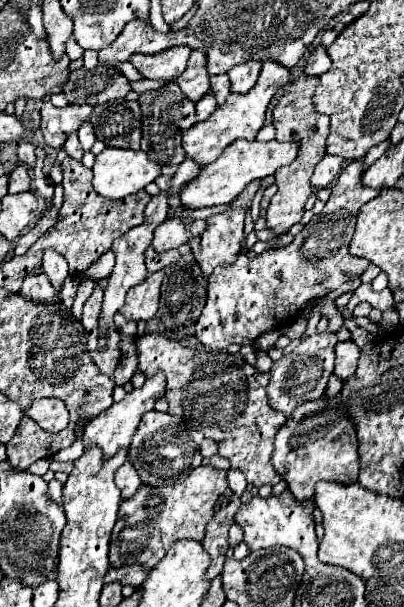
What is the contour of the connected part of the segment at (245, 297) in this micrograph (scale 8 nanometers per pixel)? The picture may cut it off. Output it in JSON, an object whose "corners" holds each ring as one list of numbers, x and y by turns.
{"corners":[[351,161,341,171,341,175,333,187,331,199,325,203,323,211,319,215,315,215,311,219,311,223,307,223,303,227,303,231,295,237,295,241,291,245,281,247,277,251,265,251,257,259,249,259,247,255,239,255,239,259,233,265,217,267,213,271,213,275,209,277,209,287,207,287,207,303,203,307,199,321,195,323,195,331,197,331,195,335,205,347,227,349,231,343,251,345,259,335,263,335,265,331,269,331,271,327,277,325,277,319,273,315,295,317,309,299,313,299,315,295,323,293,323,291,337,289,339,285,343,285,347,281,347,275,351,275,351,273,361,275,367,269,369,261,349,255,349,241,355,231,357,211,361,205,365,205,367,201,371,201,379,195,379,189,371,189,361,183,363,171,365,171,363,161]]}

